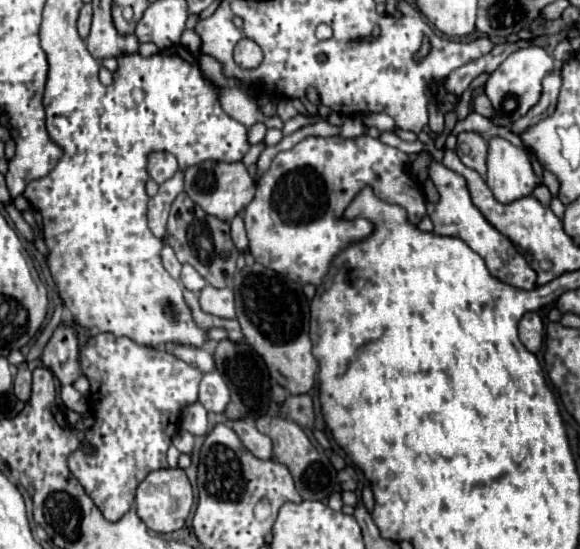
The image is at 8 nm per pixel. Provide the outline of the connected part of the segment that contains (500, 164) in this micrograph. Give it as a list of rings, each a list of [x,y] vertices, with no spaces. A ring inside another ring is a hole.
[[[501,137],[489,139],[485,181],[499,203],[527,197],[541,183],[533,173],[529,155]]]

